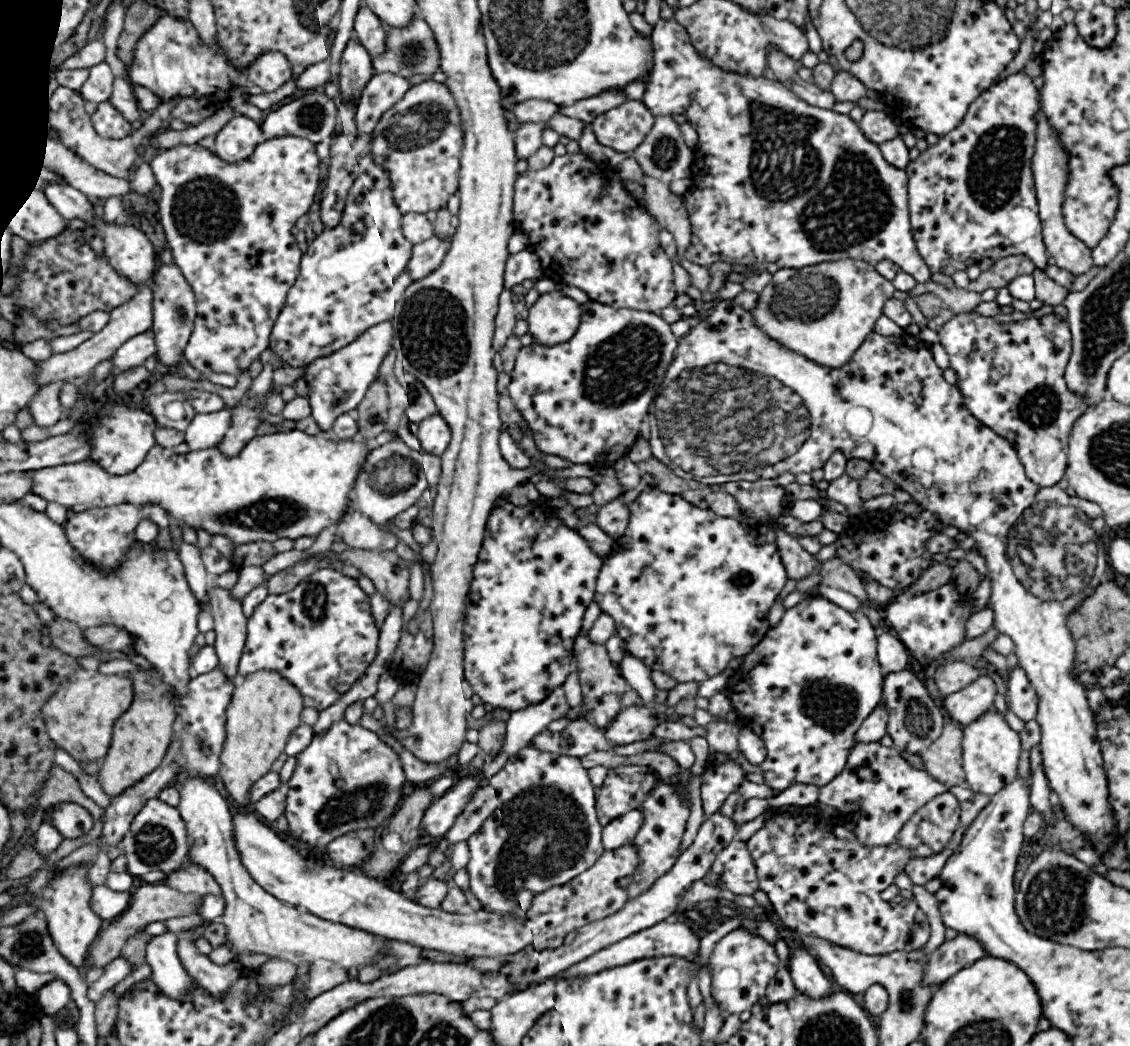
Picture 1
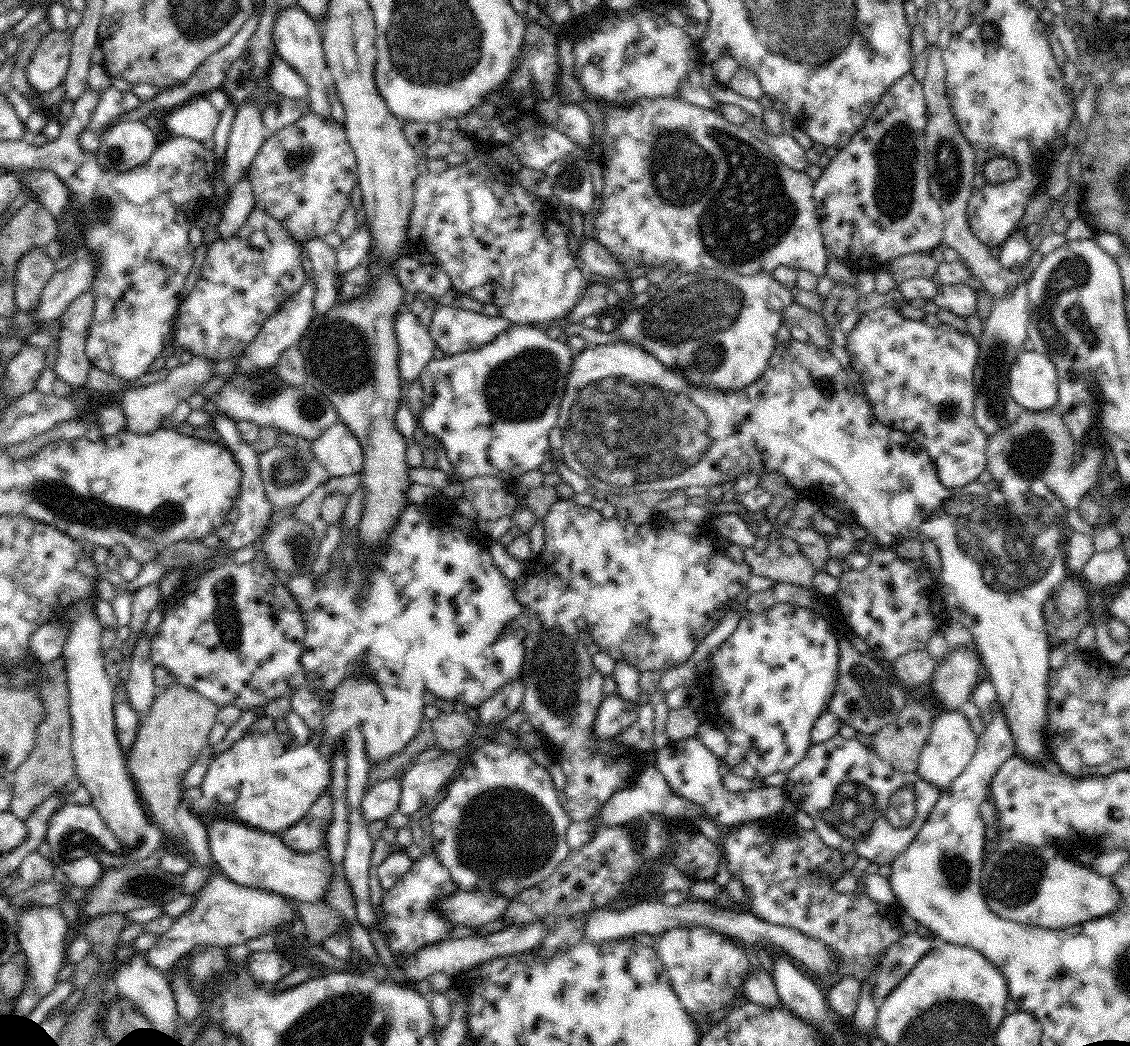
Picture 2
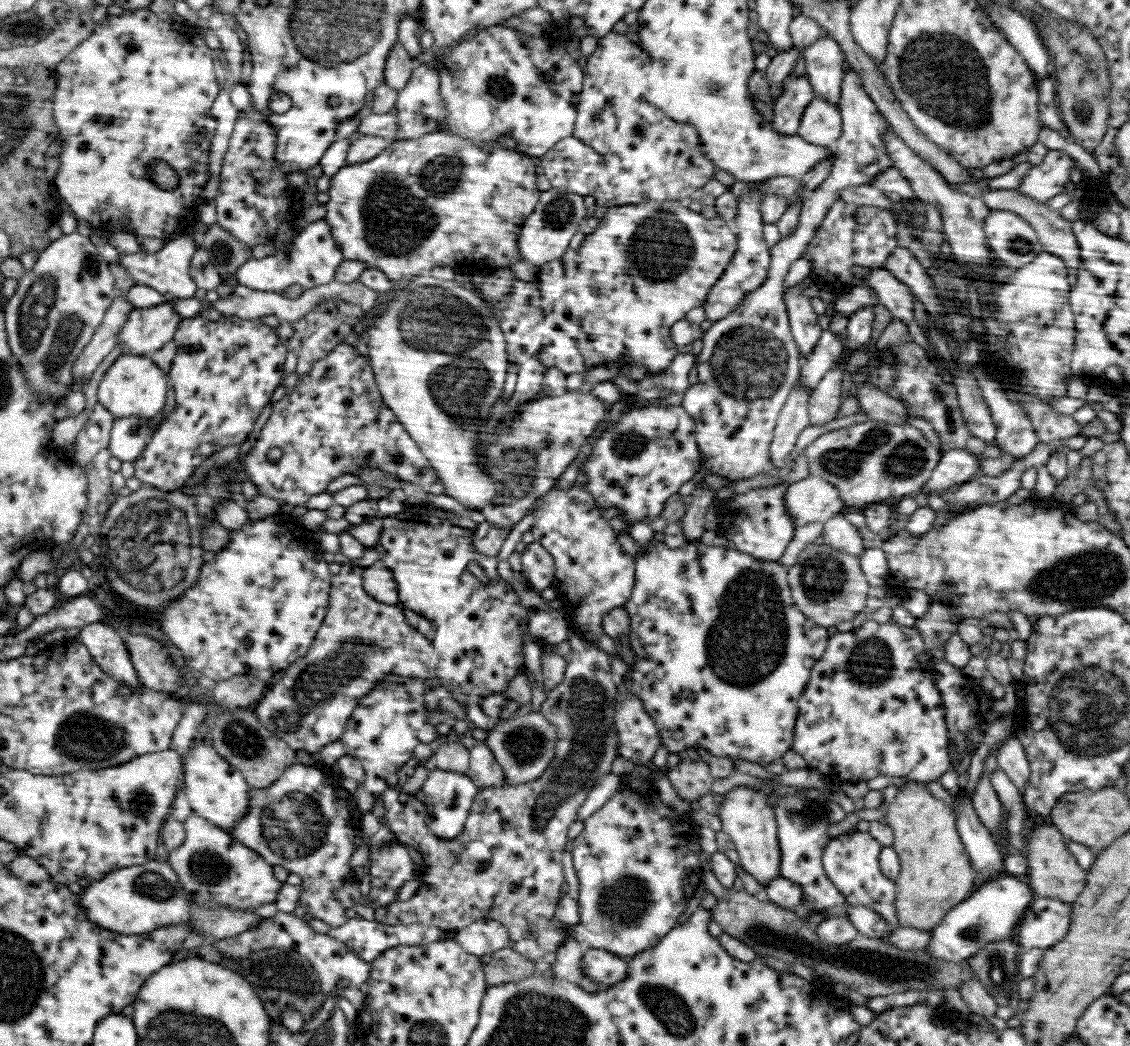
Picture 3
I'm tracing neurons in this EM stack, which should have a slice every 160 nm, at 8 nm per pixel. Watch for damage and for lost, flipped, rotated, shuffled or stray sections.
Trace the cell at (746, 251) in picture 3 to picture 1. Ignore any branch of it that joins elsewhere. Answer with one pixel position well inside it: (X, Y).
(424, 258)

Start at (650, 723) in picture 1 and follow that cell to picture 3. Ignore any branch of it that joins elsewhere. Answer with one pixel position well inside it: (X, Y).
(485, 771)

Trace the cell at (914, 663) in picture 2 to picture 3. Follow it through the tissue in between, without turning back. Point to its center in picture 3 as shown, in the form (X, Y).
(240, 692)

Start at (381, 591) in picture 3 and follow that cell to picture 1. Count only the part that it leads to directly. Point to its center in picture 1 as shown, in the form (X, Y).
(798, 565)

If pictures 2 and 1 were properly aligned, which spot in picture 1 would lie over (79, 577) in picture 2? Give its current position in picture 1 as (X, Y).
(170, 576)

